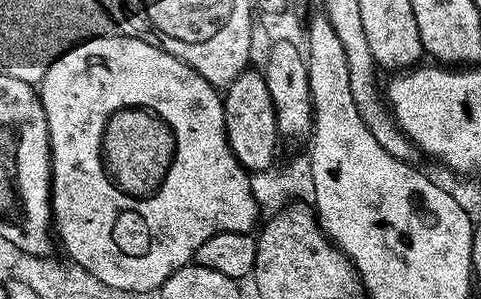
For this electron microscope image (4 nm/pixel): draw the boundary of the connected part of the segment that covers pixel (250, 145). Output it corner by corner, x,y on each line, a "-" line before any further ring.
256,71
239,73
228,86
223,103
226,135
241,167
252,175
273,167
280,132
276,126
276,108
270,97
270,87
263,76

